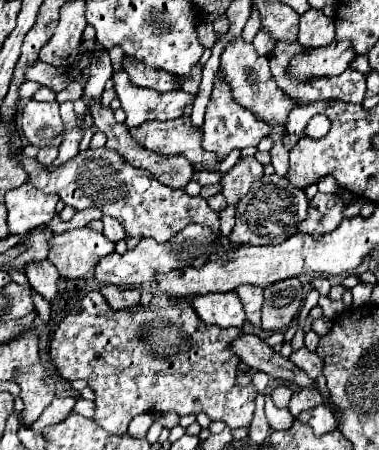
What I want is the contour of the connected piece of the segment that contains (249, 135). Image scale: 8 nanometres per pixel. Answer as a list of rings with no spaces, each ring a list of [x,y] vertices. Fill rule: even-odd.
[[[219,69],[215,75],[215,85],[213,85],[213,93],[207,105],[207,113],[205,113],[205,123],[203,123],[203,149],[211,151],[217,155],[219,161],[225,161],[227,155],[233,149],[243,149],[243,147],[257,147],[259,141],[263,137],[271,135],[271,129],[267,125],[267,121],[263,121],[261,117],[253,115],[247,107],[241,107],[231,93],[231,87],[227,85],[225,73]]]

